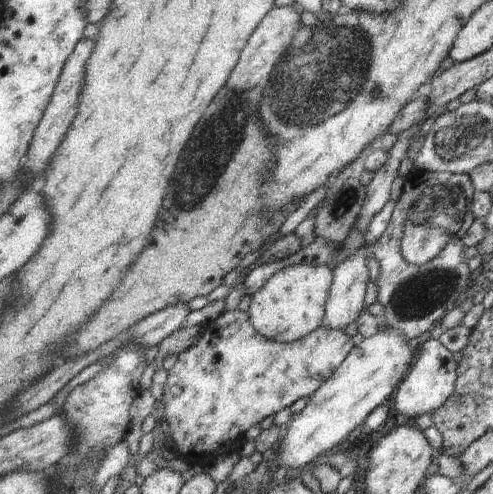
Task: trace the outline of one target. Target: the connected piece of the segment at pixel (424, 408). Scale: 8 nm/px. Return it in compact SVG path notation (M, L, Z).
M427 336L414 356L408 375L401 380L400 387L395 392L393 408L403 417L414 419L419 415L430 414L437 410L455 391L456 366L452 354L445 350L437 340Z

